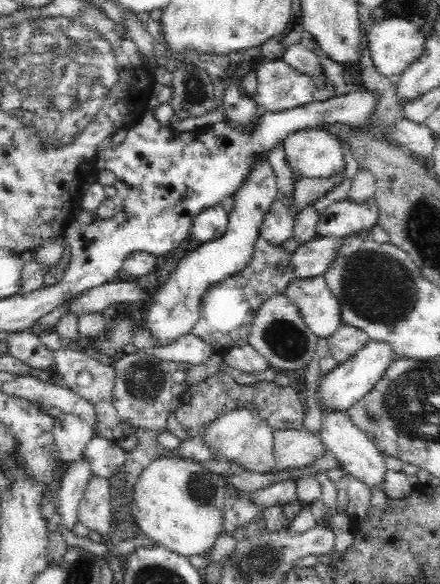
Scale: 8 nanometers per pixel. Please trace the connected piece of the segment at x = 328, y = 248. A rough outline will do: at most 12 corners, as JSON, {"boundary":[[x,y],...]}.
{"boundary":[[363,228],[345,239],[317,237],[291,254],[297,279],[327,274],[351,238],[373,240]]}

